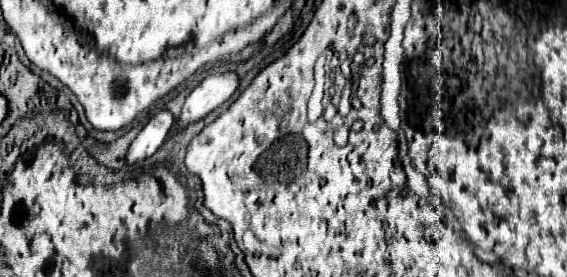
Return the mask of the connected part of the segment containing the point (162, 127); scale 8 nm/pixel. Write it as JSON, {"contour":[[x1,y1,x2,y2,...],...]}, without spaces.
{"contour":[[168,109,156,113,148,121,148,125,138,133,138,137,132,141,128,155,126,155,126,161,134,163,134,161,142,161,142,159,152,157,166,141,172,125,174,125,174,115]]}

